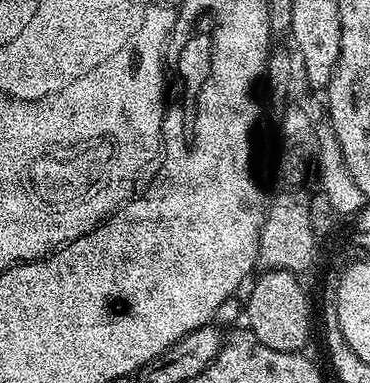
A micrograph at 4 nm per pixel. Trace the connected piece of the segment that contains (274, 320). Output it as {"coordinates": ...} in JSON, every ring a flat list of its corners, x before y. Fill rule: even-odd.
{"coordinates":[[270,269,258,273,256,278,248,287,248,290,250,289,249,299,245,302,245,318,249,321,246,322,248,329,253,331,259,341,267,344,267,348,275,348,279,352,304,351,305,345,309,342,309,298,305,295,304,288,301,287,301,278,291,271]]}

